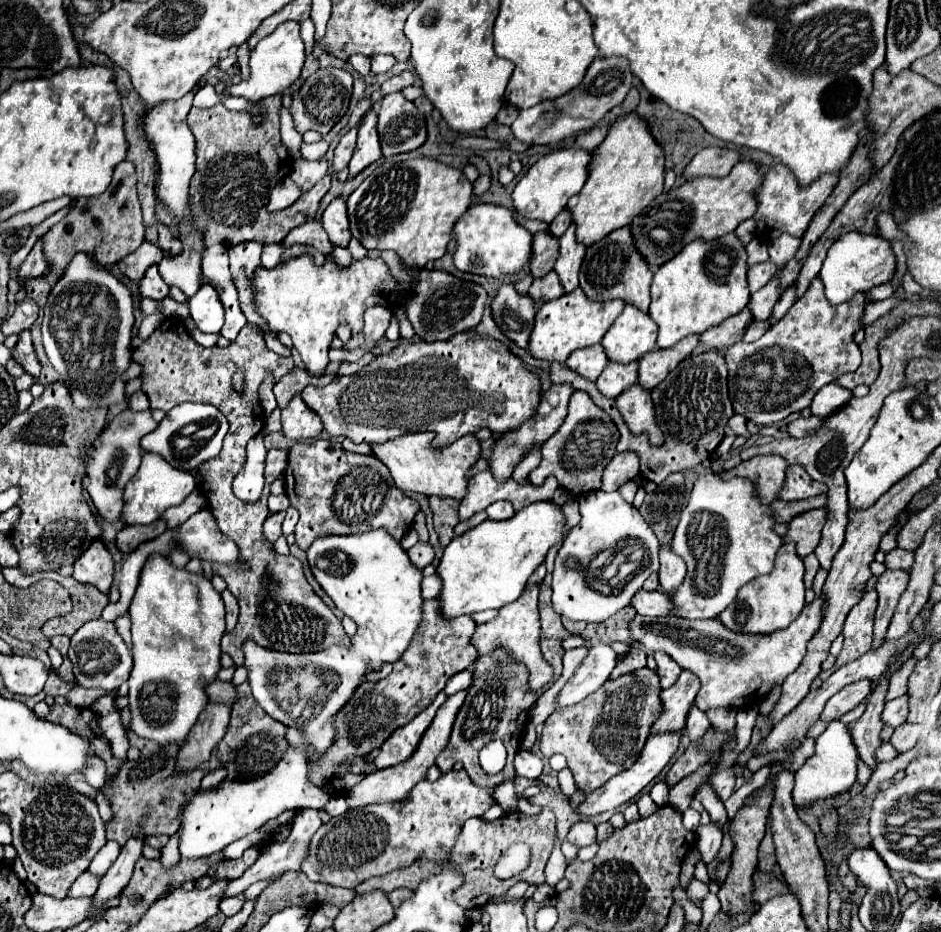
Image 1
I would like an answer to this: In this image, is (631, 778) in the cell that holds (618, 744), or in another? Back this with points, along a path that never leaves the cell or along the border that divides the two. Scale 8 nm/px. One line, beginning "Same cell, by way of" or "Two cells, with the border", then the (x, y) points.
Two cells, with the border (587, 794), (603, 787), (604, 783), (607, 783), (614, 775), (632, 767), (640, 758), (640, 753), (649, 736)

